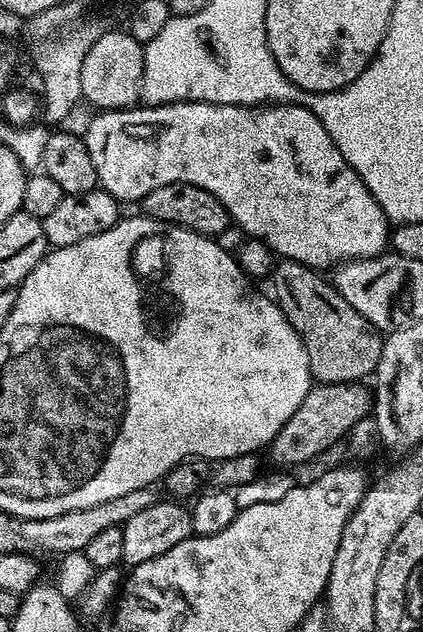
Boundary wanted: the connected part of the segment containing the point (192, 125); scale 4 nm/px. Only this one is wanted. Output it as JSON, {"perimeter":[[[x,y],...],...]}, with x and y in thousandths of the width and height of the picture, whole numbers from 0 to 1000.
{"perimeter":[[[407,161],[400,168],[333,166],[329,171],[300,174],[241,174],[220,179],[208,201],[194,206],[194,217],[203,228],[203,241],[213,241],[213,253],[222,253],[222,266],[232,271],[234,299],[260,304],[286,321],[329,321],[364,297],[383,297],[383,291],[459,291],[468,297],[487,297],[539,332],[541,347],[565,362],[574,364],[589,377],[612,377],[643,394],[645,403],[662,408],[693,408],[714,418],[740,424],[792,424],[809,415],[830,415],[835,408],[882,408],[889,402],[910,400],[922,383],[922,353],[894,316],[856,291],[856,285],[809,253],[809,241],[790,234],[790,222],[761,203],[761,190],[742,184],[719,168],[683,168],[678,165],[636,165],[631,168],[527,168],[525,165],[496,165],[494,161]]]}

